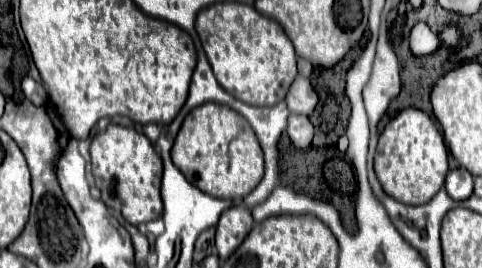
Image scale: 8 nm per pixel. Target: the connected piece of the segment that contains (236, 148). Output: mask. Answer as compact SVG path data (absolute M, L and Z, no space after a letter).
M217 102L201 104L187 114L173 142L171 158L193 186L223 200L247 196L263 174L263 152L253 128L241 118L241 114Z

